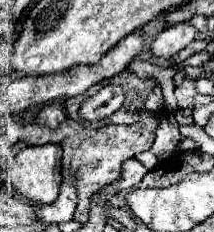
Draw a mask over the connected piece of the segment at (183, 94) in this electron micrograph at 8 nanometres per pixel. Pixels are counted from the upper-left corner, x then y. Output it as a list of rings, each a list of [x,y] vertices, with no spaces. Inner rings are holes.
[[[185,79],[177,89],[175,89],[175,97],[177,97],[177,107],[193,107],[193,99],[195,99],[195,81],[193,79]]]

